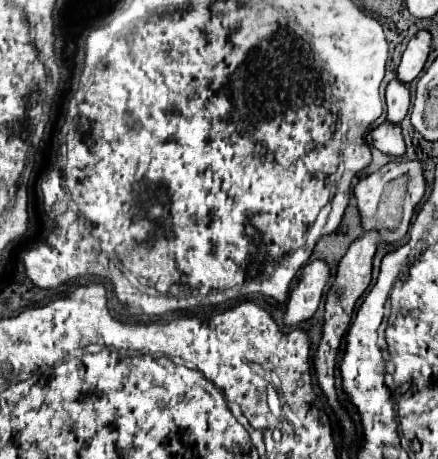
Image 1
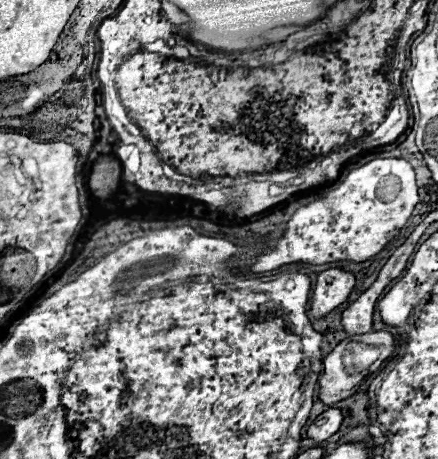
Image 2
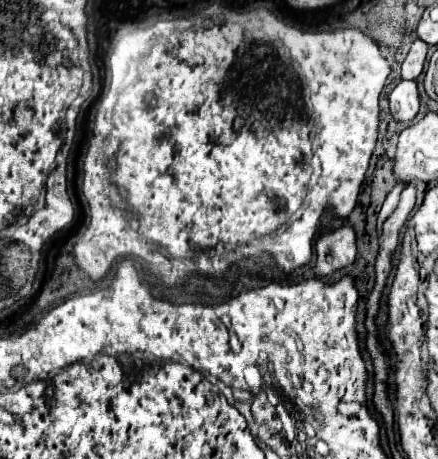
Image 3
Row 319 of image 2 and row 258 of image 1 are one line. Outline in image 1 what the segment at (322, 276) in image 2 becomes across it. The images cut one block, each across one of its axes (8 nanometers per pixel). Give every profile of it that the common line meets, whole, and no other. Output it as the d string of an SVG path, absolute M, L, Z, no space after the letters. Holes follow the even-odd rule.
M316 258L308 262L302 268L298 282L290 290L284 322L292 326L312 318L322 302L328 280L330 280L330 266L324 260Z

